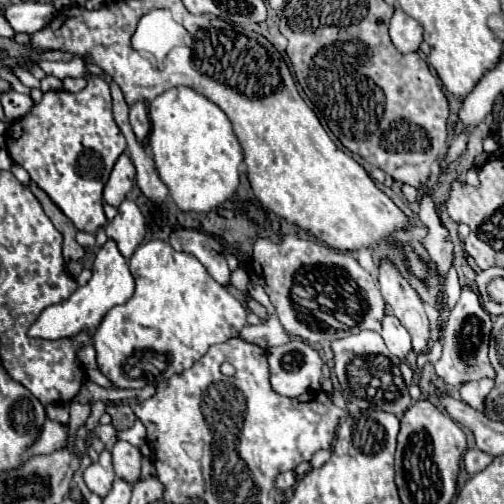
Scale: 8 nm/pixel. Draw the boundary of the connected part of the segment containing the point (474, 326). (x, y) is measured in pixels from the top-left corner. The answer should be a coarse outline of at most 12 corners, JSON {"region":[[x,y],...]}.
{"region":[[463,286],[435,372],[449,386],[495,378],[491,316]]}

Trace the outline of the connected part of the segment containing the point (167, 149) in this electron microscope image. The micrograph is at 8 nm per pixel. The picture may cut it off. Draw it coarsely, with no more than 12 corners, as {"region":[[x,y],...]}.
{"region":[[189,86],[149,104],[159,178],[181,210],[235,194],[229,118]]}

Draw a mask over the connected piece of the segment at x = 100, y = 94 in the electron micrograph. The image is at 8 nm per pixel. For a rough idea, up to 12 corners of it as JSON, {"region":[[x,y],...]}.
{"region":[[109,84],[49,90],[7,128],[11,160],[77,226],[107,224],[125,152]]}

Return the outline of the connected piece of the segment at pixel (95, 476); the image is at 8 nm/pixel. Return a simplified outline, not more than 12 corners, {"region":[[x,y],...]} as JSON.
{"region":[[111,452],[83,470],[87,488],[103,498],[113,484]]}

